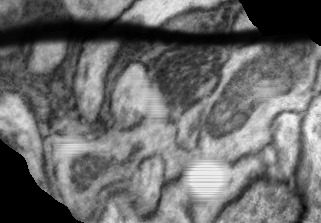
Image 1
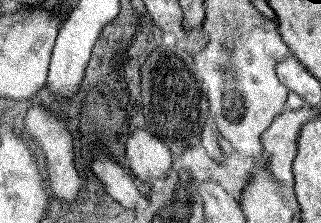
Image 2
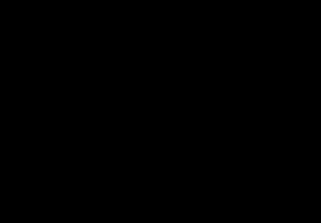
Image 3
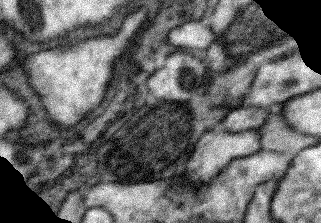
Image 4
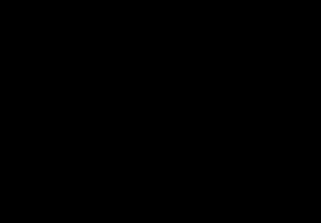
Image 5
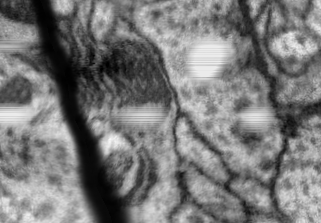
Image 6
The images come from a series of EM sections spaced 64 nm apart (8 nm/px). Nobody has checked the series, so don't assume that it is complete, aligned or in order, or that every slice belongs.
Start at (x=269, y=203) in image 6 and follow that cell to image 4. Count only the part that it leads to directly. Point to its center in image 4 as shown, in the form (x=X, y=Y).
(x=277, y=136)

